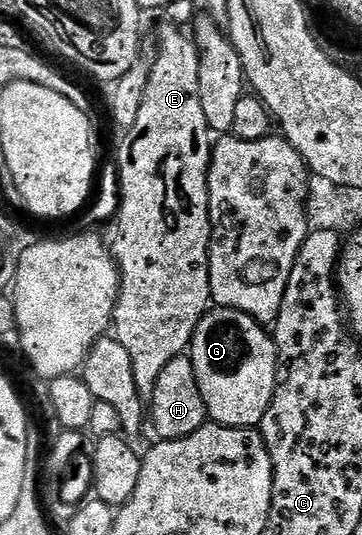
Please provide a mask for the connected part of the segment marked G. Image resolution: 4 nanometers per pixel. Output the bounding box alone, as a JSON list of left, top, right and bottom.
[188,307,278,428]

